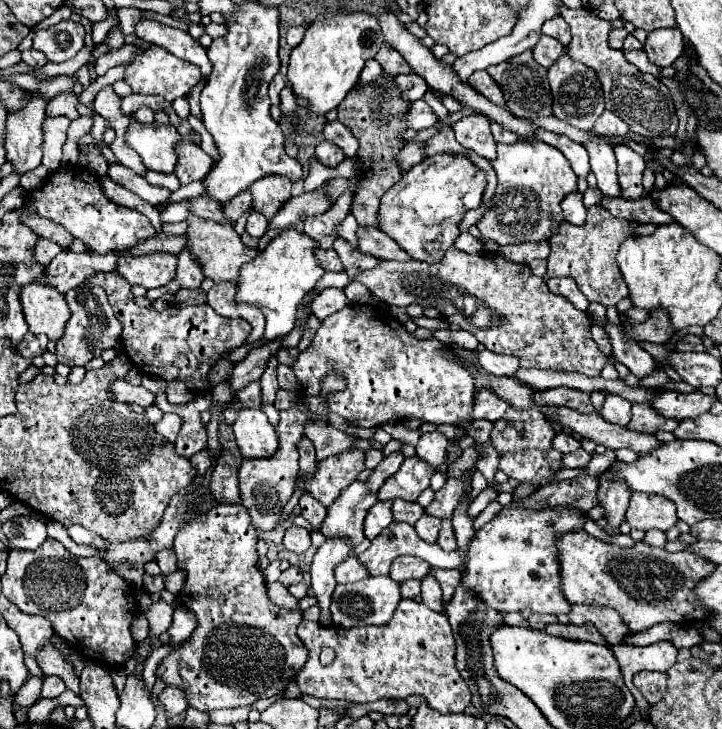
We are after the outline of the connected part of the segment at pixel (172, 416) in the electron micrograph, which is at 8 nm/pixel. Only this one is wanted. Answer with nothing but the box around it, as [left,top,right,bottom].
[154,413,182,441]

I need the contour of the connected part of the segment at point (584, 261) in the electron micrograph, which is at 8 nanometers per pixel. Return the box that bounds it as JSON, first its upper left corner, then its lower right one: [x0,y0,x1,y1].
[548,205,638,307]

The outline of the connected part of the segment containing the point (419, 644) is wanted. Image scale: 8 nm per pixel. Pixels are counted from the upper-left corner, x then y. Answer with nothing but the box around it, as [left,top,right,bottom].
[296,599,470,713]

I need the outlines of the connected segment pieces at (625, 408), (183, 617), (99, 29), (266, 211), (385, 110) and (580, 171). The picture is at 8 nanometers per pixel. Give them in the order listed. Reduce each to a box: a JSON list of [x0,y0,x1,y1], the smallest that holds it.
[[602,395,632,427],[168,607,198,643],[91,9,119,45],[250,175,292,219],[338,73,412,227],[536,129,590,177]]

